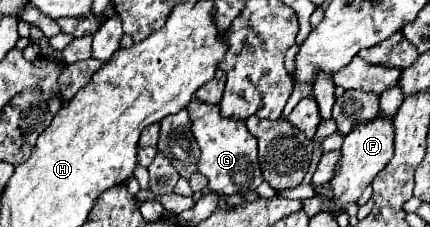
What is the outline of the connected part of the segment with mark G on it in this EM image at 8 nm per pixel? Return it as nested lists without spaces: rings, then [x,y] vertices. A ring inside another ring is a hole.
[[[197,98],[187,104],[191,116],[191,132],[199,142],[201,158],[199,158],[199,172],[207,176],[209,188],[217,194],[231,196],[231,194],[247,194],[257,190],[263,182],[259,160],[257,160],[257,138],[247,130],[245,120],[229,120],[223,118],[217,106],[209,106]]]

